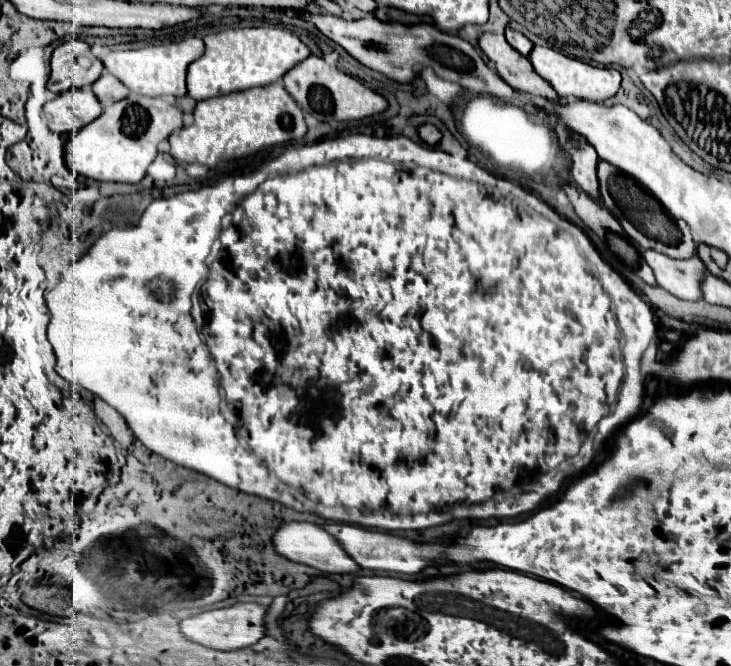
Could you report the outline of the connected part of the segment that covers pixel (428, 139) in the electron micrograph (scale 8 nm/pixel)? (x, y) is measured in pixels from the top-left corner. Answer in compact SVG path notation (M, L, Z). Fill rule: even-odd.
M424 124L418 128L418 136L422 138L422 142L430 144L430 146L436 146L438 140L441 140L442 134L434 128L432 124Z

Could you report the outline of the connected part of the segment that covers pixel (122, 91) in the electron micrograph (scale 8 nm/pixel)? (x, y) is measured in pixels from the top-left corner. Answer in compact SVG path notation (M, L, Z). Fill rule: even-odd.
M104 72L100 74L100 78L92 84L92 92L96 94L96 98L100 100L102 106L110 106L116 100L122 100L128 94L128 88L122 86L122 82L118 82L118 78L114 78L112 74Z

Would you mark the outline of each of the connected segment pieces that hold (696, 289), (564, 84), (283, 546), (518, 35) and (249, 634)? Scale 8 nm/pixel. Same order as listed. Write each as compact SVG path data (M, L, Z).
M642 250L640 256L654 270L658 286L670 294L682 300L698 300L702 296L700 280L706 272L706 266L700 258L694 256L690 260L672 260L664 254L656 254L654 250Z
M534 46L532 54L528 56L534 70L550 82L550 86L558 92L560 98L586 98L588 102L604 102L612 98L620 88L620 72L616 68L596 68L590 64L584 64L580 60L574 60L570 56L564 56L548 46Z
M288 522L288 524L282 524L276 534L272 536L272 544L276 548L276 552L292 562L300 562L300 564L306 564L306 566L312 566L320 572L350 572L350 574L356 574L360 570L360 566L340 548L340 544L330 536L326 534L320 526L312 524L312 522Z
M512 28L506 30L506 40L508 40L508 44L510 44L514 50L518 50L522 56L528 56L530 50L532 50L532 46L534 46L522 32L512 30Z
M238 604L230 608L208 610L196 616L190 616L180 622L182 634L196 644L202 644L212 650L240 650L256 644L264 636L264 612L266 606L260 604Z

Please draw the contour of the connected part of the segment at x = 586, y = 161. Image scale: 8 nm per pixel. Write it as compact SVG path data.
M552 122L552 128L556 132L558 144L560 148L570 154L572 166L570 166L570 174L574 178L574 182L592 198L598 198L598 178L596 178L596 164L598 164L598 154L596 150L592 150L592 144L584 142L584 138L580 138L580 134L572 134L570 130L566 130L564 126Z

